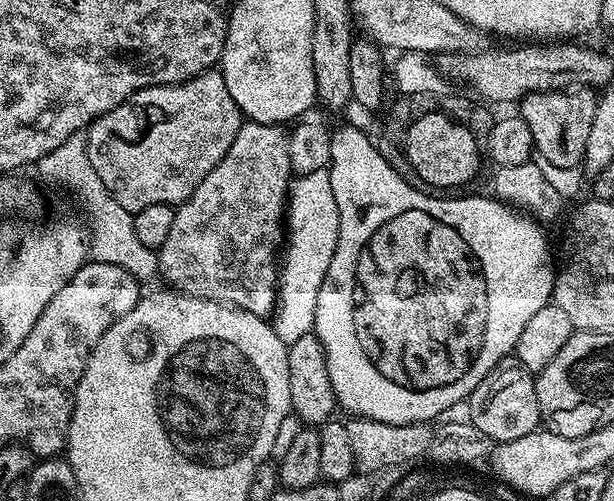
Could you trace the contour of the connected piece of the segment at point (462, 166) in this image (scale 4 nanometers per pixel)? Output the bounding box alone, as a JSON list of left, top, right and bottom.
[403,111,482,191]

